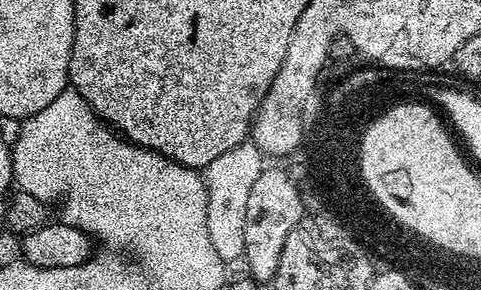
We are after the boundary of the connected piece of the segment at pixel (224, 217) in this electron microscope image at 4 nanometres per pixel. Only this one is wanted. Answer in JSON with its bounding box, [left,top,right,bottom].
[204,139,264,263]

